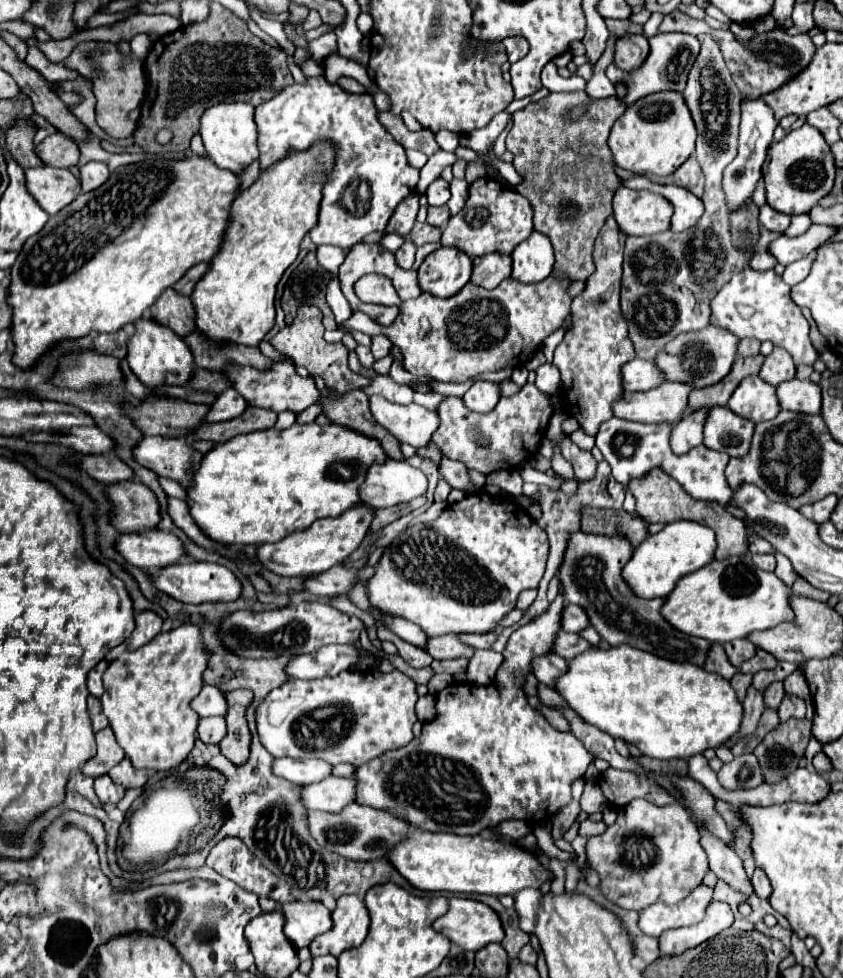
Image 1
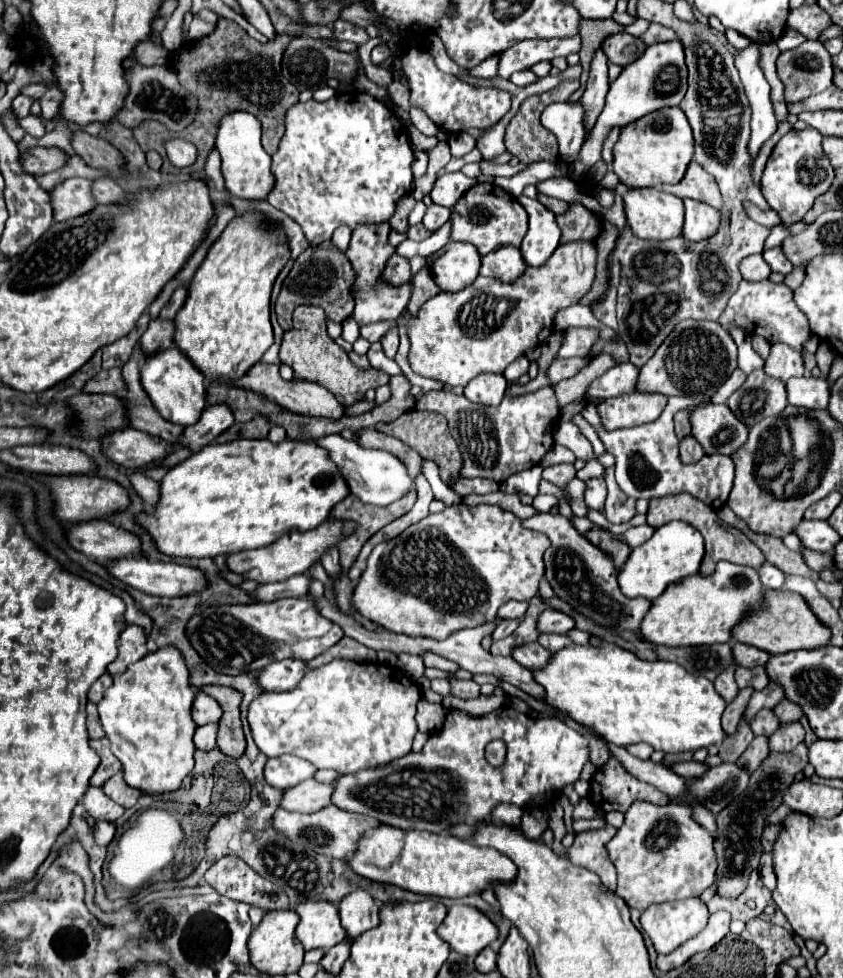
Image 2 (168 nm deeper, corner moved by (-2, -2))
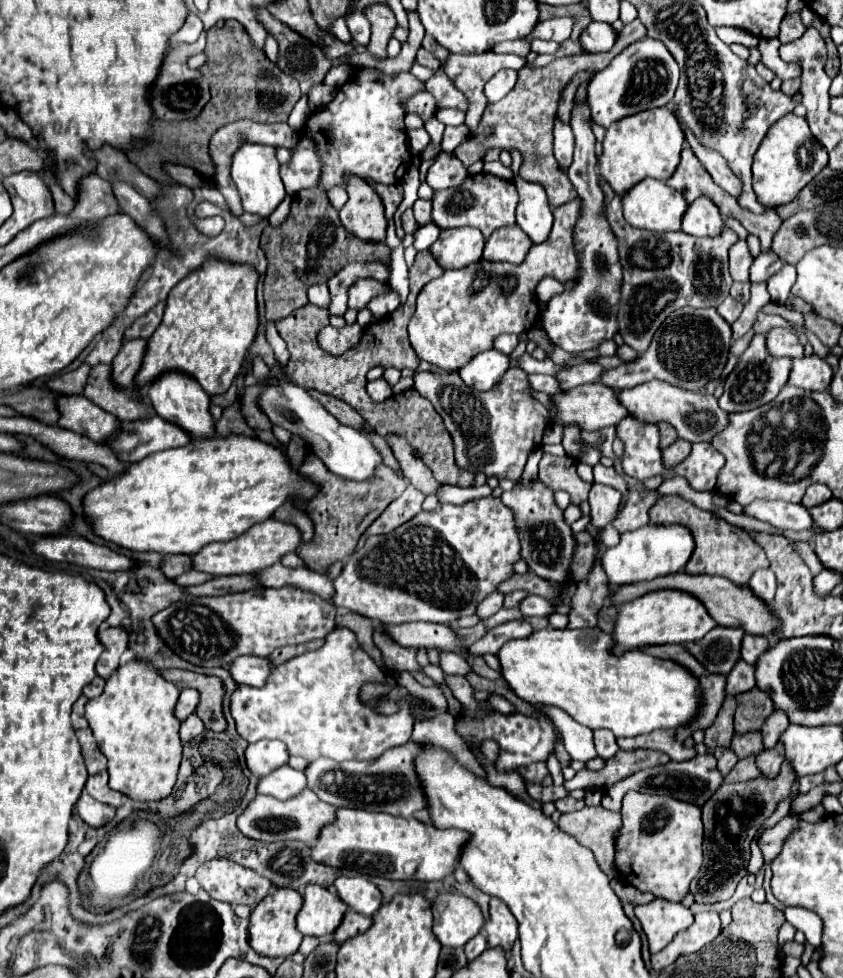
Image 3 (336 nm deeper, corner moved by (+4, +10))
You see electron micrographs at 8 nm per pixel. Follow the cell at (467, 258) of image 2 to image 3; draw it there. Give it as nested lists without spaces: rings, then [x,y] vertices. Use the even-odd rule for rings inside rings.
[[[452,228],[442,230],[436,244],[430,246],[430,252],[444,270],[458,270],[478,262],[484,244],[484,236],[474,228]]]

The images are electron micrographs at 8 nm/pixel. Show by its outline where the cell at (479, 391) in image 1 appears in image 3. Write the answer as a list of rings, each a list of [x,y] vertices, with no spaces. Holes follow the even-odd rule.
[[[488,350],[482,354],[476,354],[464,368],[460,368],[460,378],[466,386],[476,388],[480,392],[490,390],[502,374],[508,370],[508,356],[498,350]]]

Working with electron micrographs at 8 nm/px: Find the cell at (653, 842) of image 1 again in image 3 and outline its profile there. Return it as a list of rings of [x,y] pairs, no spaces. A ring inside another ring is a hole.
[[[628,792],[622,800],[622,830],[616,838],[616,870],[634,888],[680,902],[702,866],[700,808],[672,796]]]

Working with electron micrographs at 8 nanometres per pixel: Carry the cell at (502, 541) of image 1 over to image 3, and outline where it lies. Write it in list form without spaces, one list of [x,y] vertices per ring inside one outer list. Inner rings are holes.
[[[484,496],[484,498],[478,498],[478,500],[470,500],[466,504],[460,504],[460,506],[452,506],[452,504],[444,504],[432,512],[418,512],[412,520],[404,522],[400,528],[388,532],[388,534],[380,534],[380,536],[370,536],[364,544],[362,550],[356,550],[350,560],[346,562],[342,574],[334,580],[334,604],[338,608],[346,608],[346,610],[352,610],[352,612],[358,612],[362,616],[368,616],[376,622],[382,622],[382,624],[404,624],[404,622],[414,622],[414,620],[424,620],[424,622],[440,622],[440,624],[450,624],[450,622],[456,622],[458,618],[462,616],[472,616],[476,614],[476,606],[486,598],[490,596],[492,592],[498,590],[498,586],[508,580],[512,574],[514,574],[514,564],[522,560],[520,556],[520,534],[518,534],[518,528],[516,528],[516,514],[506,508],[502,504],[500,498],[494,498],[494,496]]]

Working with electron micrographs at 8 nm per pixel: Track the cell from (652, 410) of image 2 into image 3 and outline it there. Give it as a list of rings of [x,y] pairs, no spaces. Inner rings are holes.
[[[600,382],[584,384],[554,396],[558,406],[558,418],[562,424],[576,422],[582,430],[602,430],[616,426],[628,410],[618,398],[618,390],[606,388]]]

